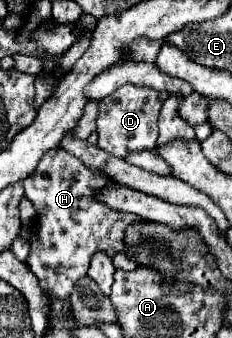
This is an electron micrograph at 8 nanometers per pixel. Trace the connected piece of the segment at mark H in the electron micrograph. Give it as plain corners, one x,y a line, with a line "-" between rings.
50,149
50,153
46,153
42,157
42,161
38,163
38,169
26,177
24,181
24,195
32,201
34,209
36,209
36,227
34,227
34,237
30,239
30,253
26,259
26,265
30,267
30,271
38,277
42,291
46,291
50,297
56,299
68,299
72,293
74,283
86,275
90,261
94,257
94,253
102,251
108,257
114,257
116,253
126,249
126,225
134,225
134,221
142,219
138,215
132,213
122,213
122,211
114,211
114,209
98,209
98,201
96,195
108,187
112,181
106,181
106,177
102,177
102,173
98,173
98,169
90,169
86,165
82,165
82,161
78,161
78,157
66,153
64,149

